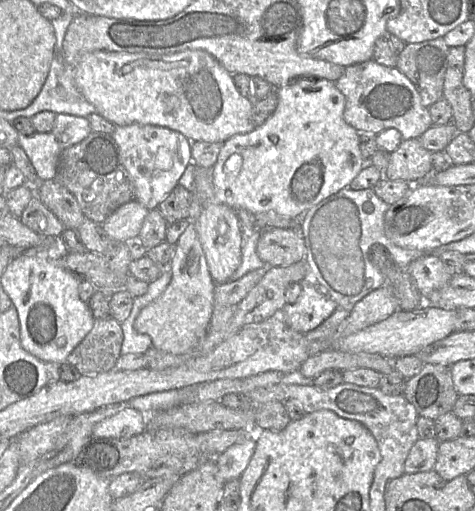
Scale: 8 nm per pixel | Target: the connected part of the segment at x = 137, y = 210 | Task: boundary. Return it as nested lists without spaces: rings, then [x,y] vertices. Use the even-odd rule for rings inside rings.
[[[133,200],[111,213],[101,224],[101,228],[112,241],[136,241],[148,212],[147,208]]]

